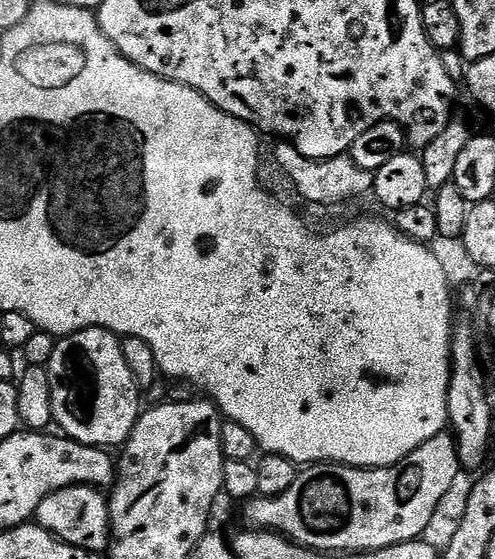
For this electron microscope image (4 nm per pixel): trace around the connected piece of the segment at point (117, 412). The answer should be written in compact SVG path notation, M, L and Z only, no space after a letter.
M88 327L77 331L74 335L58 338L55 353L51 353L51 361L47 364L47 370L51 381L53 423L61 426L60 430L68 438L88 447L106 449L120 448L127 442L129 434L135 429L137 417L143 410L142 392L137 386L131 369L127 369L127 360L123 357L121 339L118 336L102 327Z

